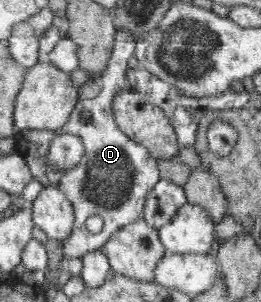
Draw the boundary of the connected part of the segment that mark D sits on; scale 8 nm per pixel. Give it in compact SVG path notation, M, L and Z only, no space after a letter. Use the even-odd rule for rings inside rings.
M125 29L117 31L111 58L107 63L107 68L101 74L101 80L103 82L101 82L101 92L99 92L97 98L91 98L91 100L83 99L81 102L78 100L67 122L61 128L55 128L54 131L27 130L27 132L18 133L16 152L28 164L32 178L41 181L42 186L46 184L57 185L71 201L74 208L74 223L72 224L71 234L63 241L65 261L62 268L67 267L67 260L70 258L79 257L81 259L86 252L103 249L103 246L111 239L111 236L114 236L115 232L123 225L135 222L136 220L144 220L144 204L147 202L147 196L149 196L149 192L151 192L153 186L159 180L162 180L159 175L159 167L157 167L157 159L150 154L147 148L131 140L118 127L112 111L112 103L115 96L129 89L126 83L127 60L131 58L134 51L135 41L131 37L130 32ZM85 110L91 116L89 123L81 122L81 118L79 117ZM57 136L77 136L83 143L83 156L78 160L76 165L68 169L53 167L49 163L49 159L47 159L47 152L51 148L51 140L55 140Z

